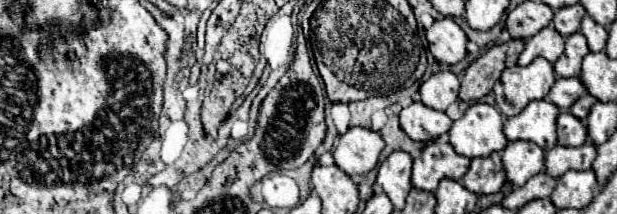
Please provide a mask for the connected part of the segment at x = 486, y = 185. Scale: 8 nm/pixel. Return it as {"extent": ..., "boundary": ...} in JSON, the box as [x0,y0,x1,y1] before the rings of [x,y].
{"extent":[463,152,505,196],"boundary":[[[493,152],[487,160],[493,162],[493,166],[489,170],[483,168],[483,158],[475,158],[475,160],[471,160],[469,172],[463,176],[463,186],[469,192],[475,192],[477,196],[481,196],[481,194],[495,194],[495,192],[501,190],[501,186],[505,182],[501,156],[497,152]]]}

